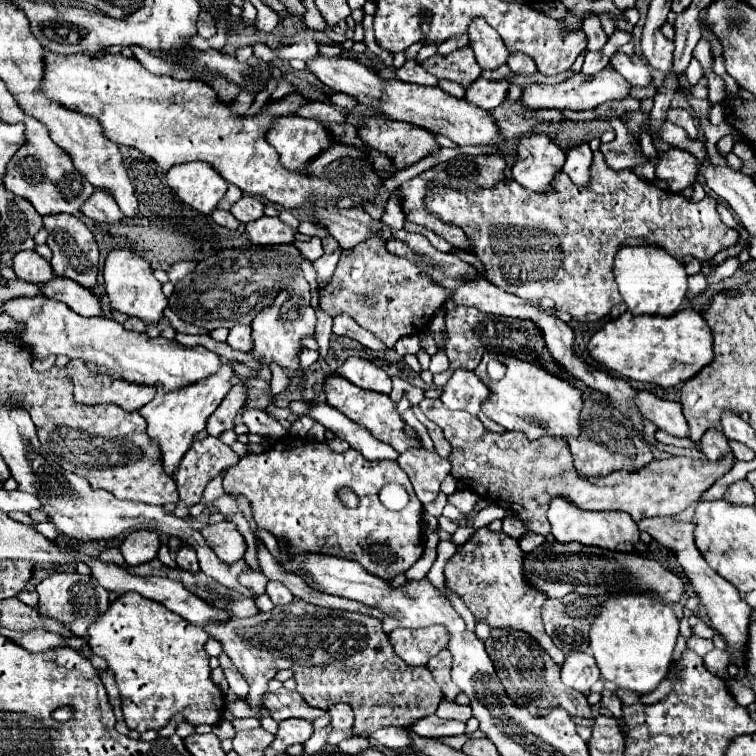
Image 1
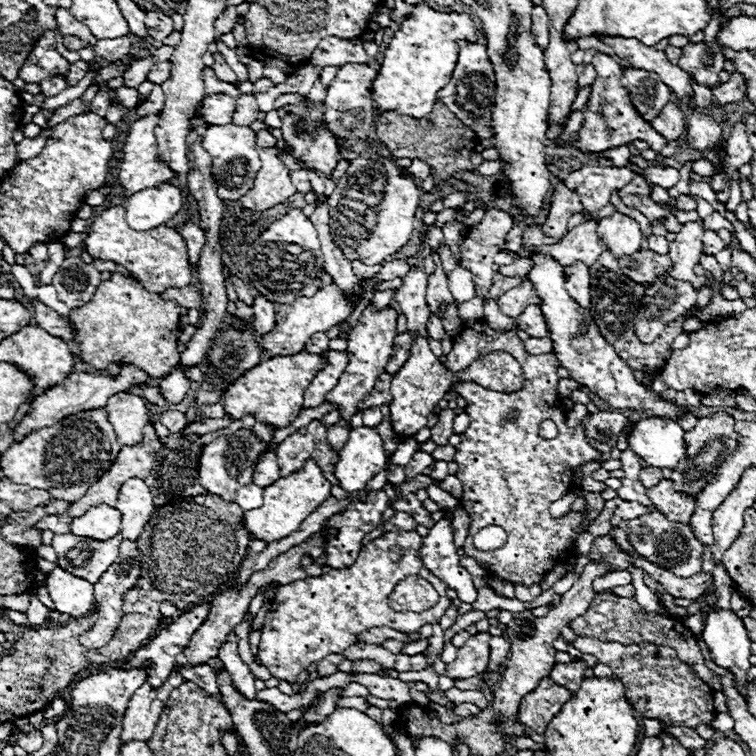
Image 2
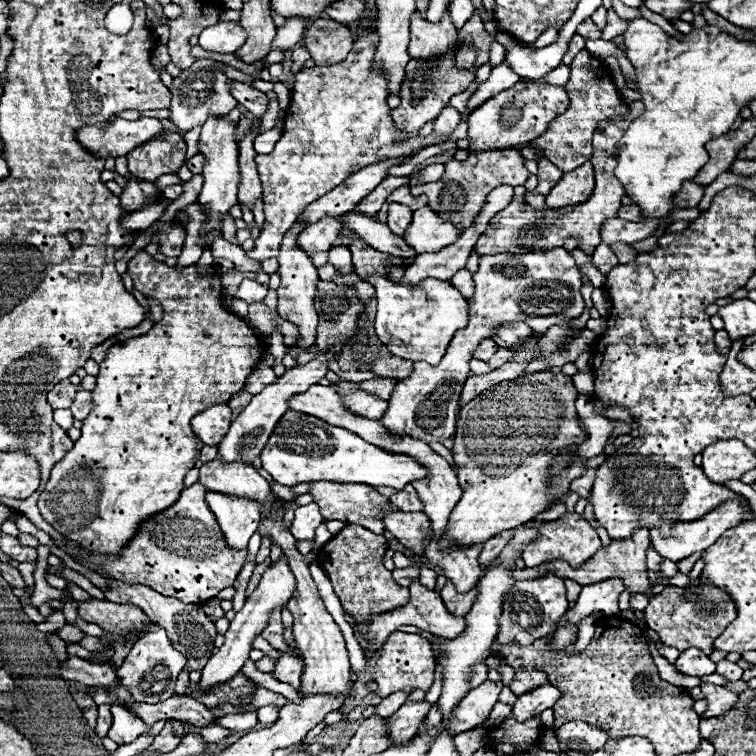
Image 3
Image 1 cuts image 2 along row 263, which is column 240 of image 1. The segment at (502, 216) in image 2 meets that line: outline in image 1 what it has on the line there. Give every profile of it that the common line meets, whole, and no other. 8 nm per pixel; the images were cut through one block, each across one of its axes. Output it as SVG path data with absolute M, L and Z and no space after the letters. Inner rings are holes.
M284 436L266 452L246 454L236 466L228 468L224 490L244 494L252 502L256 526L274 534L278 542L282 540L290 554L330 552L358 562L366 572L382 580L392 580L396 574L404 574L424 554L420 520L424 506L398 462L370 462L352 448L344 454L336 454L322 442ZM390 482L402 484L410 494L408 506L400 512L386 510L378 498L380 488ZM344 488L360 498L356 508L346 506L338 498L338 490Z

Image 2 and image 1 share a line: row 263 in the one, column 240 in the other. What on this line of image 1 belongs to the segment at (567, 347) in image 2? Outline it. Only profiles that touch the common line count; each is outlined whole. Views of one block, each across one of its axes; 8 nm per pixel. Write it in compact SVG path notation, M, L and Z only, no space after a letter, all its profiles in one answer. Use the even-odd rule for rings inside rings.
M220 522L212 524L200 530L208 546L216 552L216 556L228 564L240 560L246 552L246 542L244 536L236 530L232 522Z

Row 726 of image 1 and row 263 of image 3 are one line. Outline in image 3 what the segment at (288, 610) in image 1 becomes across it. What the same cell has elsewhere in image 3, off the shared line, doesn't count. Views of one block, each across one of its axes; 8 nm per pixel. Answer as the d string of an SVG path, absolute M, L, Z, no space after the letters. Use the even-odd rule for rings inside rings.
M352 239L348 246L352 254L352 263L354 271L361 277L368 276L370 272L380 272L384 274L384 262L386 260L394 260L394 264L412 264L414 258L394 258L382 252L376 252L374 248L366 246L360 239Z

